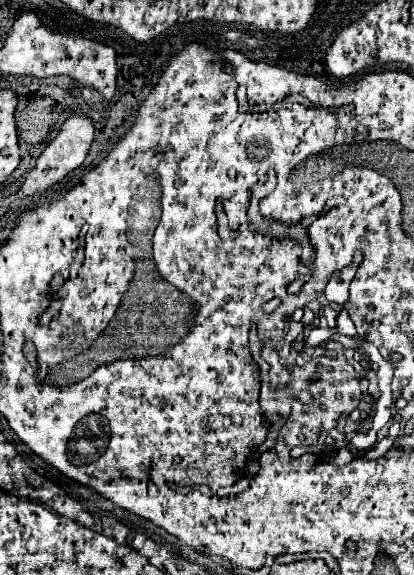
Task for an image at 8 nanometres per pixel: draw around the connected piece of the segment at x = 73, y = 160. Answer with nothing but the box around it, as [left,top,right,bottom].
[21,116,93,196]

